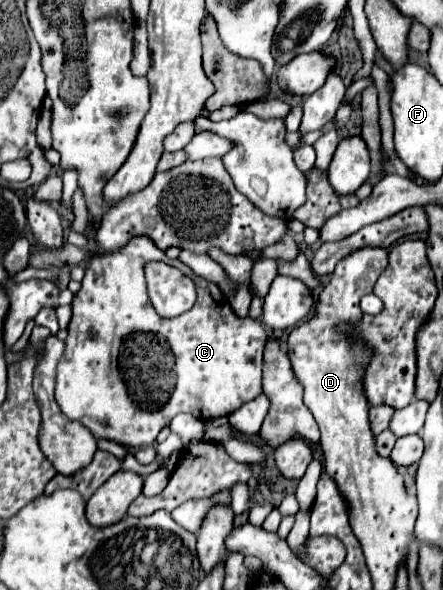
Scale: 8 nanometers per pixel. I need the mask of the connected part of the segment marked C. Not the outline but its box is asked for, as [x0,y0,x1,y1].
[54,235,266,447]

